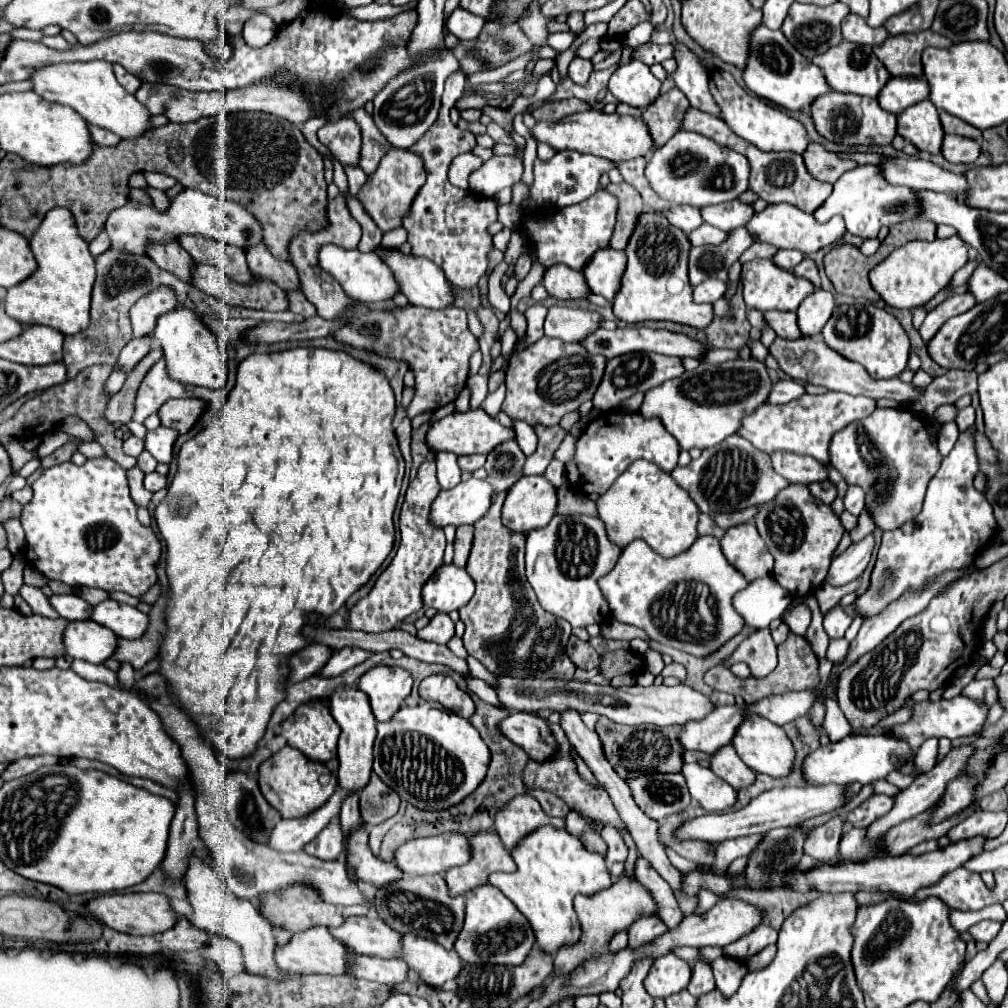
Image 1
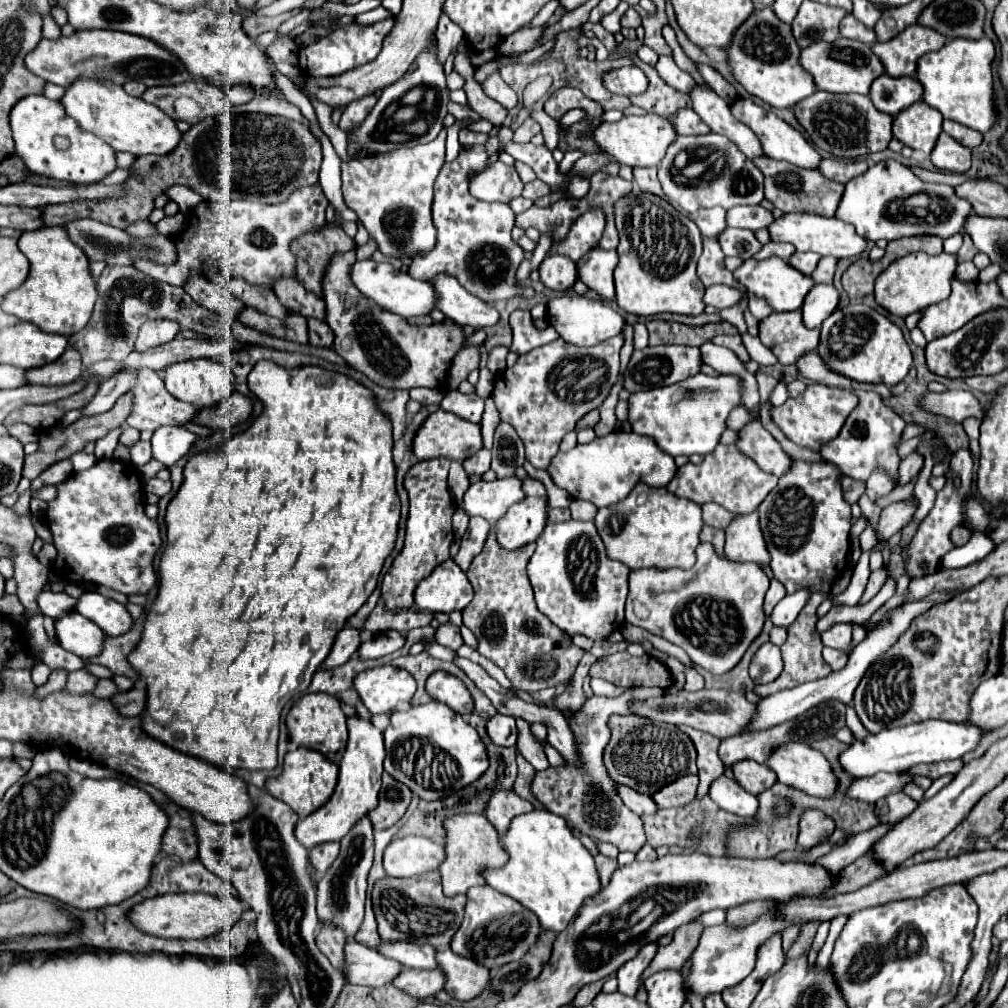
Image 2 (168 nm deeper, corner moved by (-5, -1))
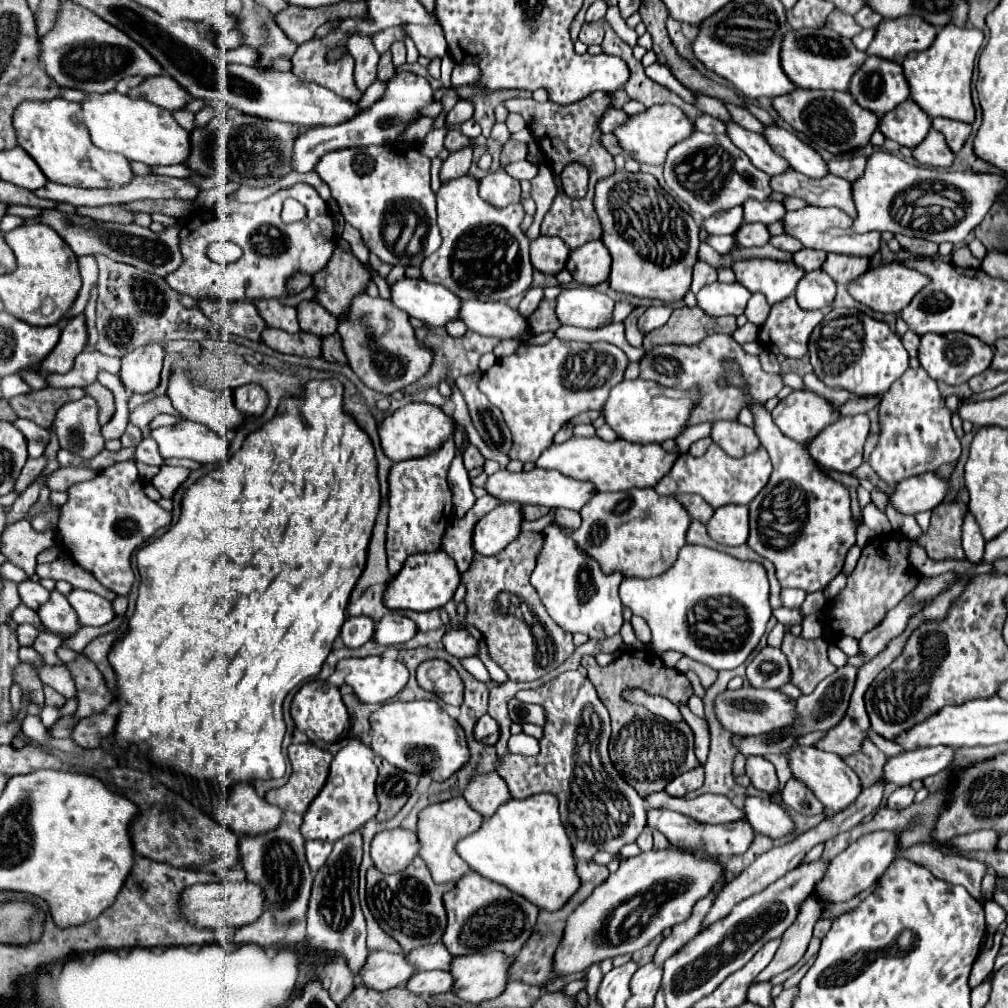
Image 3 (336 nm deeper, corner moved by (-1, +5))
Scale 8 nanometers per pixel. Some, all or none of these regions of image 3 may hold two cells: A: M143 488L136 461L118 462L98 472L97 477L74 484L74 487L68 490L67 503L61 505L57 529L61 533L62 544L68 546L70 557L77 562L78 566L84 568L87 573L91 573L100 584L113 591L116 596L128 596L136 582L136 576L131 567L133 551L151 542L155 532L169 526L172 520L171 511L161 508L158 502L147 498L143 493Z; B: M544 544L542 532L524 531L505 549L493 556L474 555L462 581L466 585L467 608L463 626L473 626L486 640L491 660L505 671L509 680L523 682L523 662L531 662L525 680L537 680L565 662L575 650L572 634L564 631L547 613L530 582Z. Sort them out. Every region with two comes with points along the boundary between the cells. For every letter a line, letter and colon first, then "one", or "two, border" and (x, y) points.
A: one
B: one

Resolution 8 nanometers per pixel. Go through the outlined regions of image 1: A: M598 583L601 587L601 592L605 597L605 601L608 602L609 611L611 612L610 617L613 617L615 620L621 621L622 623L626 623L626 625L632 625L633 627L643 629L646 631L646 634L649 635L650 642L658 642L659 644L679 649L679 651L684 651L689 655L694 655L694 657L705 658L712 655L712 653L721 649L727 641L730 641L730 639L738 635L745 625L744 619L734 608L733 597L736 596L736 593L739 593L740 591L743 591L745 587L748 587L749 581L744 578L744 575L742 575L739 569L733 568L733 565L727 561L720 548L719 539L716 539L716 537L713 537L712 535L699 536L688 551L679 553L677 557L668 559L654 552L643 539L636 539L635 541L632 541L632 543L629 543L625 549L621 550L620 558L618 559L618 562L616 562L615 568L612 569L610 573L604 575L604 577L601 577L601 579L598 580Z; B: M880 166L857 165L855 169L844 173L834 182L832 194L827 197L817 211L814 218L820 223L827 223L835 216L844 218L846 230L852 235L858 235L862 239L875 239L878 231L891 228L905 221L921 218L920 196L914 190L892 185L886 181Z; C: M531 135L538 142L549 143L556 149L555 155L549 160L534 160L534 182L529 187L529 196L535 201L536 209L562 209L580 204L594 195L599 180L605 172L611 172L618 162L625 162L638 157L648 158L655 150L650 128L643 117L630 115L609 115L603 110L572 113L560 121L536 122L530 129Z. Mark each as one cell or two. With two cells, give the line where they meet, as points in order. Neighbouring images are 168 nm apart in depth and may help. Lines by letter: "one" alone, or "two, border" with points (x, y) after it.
A: one
B: one
C: two, border (557, 152), (564, 149), (576, 150), (601, 156), (616, 163)

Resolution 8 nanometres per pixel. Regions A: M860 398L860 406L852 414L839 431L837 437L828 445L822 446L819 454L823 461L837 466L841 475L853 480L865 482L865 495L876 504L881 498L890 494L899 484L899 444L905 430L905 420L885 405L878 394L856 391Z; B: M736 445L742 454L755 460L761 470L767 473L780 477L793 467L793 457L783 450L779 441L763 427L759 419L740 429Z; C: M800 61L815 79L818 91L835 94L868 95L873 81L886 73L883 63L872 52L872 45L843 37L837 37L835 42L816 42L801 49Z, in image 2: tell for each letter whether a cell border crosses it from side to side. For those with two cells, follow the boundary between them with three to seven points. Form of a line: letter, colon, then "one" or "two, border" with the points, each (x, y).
A: two, border (864, 481), (879, 468), (894, 486)
B: one
C: one

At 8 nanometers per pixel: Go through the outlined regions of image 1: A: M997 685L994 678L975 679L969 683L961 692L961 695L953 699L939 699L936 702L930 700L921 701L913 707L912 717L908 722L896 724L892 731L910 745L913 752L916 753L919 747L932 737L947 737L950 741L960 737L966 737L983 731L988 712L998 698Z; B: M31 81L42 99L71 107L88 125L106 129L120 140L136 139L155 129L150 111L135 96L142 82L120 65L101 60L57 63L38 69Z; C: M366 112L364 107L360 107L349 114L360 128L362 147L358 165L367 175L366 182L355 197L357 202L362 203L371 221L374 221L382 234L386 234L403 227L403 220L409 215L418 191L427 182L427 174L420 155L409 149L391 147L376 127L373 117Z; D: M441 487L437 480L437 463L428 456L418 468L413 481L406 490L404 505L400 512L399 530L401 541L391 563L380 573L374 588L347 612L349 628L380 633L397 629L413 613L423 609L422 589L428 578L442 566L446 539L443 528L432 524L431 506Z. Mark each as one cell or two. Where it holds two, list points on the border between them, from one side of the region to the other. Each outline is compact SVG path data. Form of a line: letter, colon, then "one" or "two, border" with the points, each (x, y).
A: two, border (961, 695), (969, 696), (989, 707)
B: two, border (113, 64), (112, 70), (115, 78), (130, 93), (134, 94)
C: two, border (391, 148), (383, 155), (377, 166), (367, 176)
D: one

